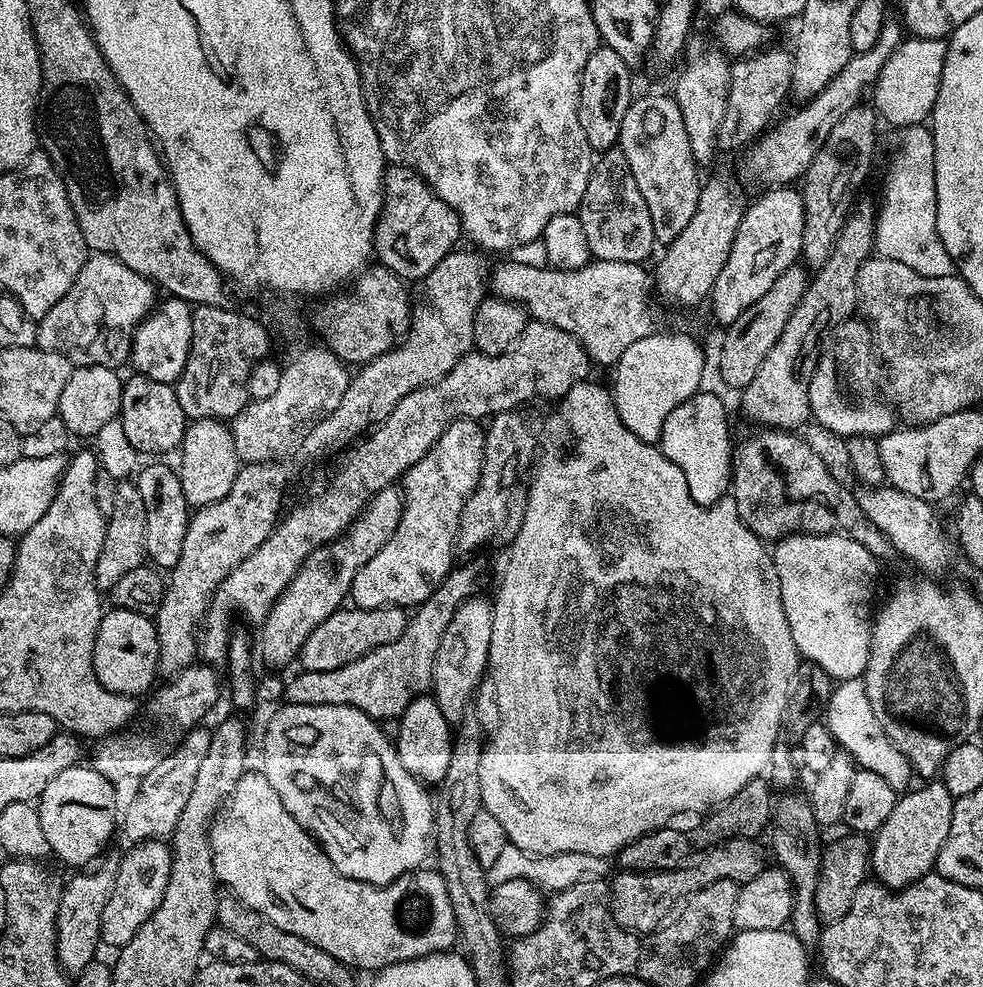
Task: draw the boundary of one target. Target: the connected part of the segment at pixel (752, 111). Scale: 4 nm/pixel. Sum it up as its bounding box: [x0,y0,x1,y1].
[716,46,792,149]

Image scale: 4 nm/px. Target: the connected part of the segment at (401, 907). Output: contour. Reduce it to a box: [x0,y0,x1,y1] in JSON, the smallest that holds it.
[208,770,458,970]

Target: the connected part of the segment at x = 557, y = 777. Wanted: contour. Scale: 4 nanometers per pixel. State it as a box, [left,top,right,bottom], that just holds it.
[478,379,802,857]

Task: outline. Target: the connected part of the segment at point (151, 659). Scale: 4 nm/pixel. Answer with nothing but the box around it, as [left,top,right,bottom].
[94,607,160,697]

